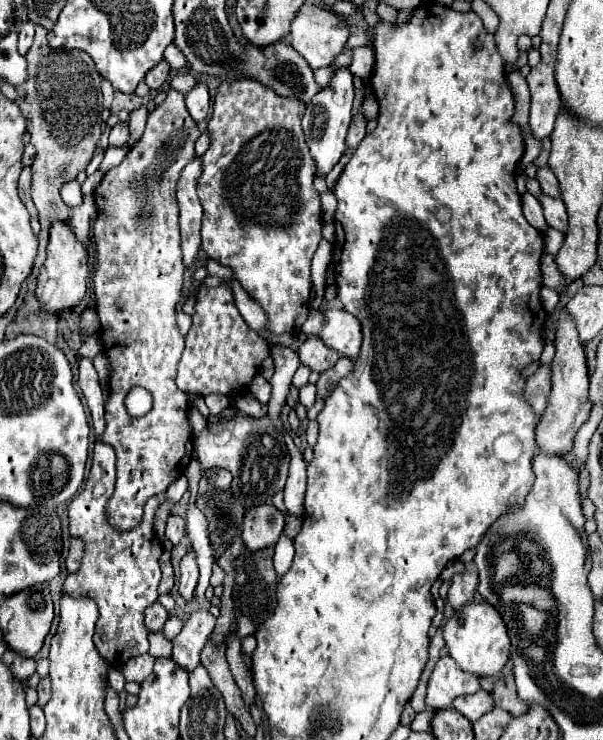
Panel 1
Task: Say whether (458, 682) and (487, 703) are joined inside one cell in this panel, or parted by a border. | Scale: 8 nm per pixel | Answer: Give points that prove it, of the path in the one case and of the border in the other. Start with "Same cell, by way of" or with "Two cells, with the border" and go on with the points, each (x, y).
Two cells, with the border (453, 708), (452, 703), (456, 700), (456, 697), (468, 696), (472, 693), (476, 693), (476, 691), (479, 691), (481, 689)

